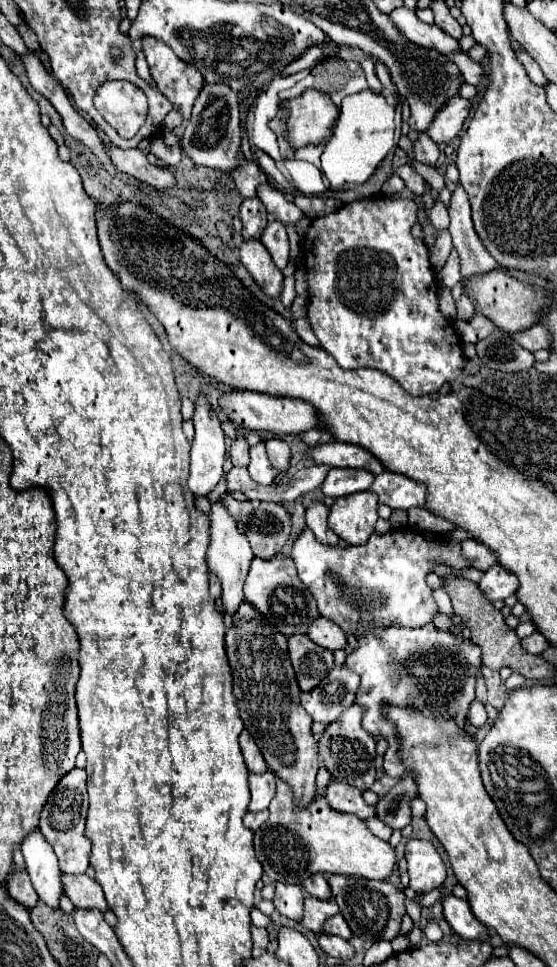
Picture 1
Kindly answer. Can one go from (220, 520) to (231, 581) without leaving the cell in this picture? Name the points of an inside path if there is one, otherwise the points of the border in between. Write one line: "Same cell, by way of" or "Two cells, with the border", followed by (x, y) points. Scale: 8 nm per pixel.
Same cell, by way of (222, 560)

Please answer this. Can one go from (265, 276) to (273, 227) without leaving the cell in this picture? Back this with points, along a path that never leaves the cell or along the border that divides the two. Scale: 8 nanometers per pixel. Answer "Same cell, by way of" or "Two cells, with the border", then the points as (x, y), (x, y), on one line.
Two cells, with the border (260, 239), (262, 241), (262, 244), (268, 249), (268, 252), (270, 252), (270, 256), (272, 257), (274, 264), (282, 271)

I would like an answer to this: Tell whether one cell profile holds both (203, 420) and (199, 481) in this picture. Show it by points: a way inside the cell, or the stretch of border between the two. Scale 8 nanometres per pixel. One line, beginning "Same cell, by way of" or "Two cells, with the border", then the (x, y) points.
Same cell, by way of (197, 479)

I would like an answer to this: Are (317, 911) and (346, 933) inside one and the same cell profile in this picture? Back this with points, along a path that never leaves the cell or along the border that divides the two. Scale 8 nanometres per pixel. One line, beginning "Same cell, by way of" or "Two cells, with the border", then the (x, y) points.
Two cells, with the border (323, 931), (324, 922), (326, 922), (328, 918), (331, 918), (332, 916), (335, 916), (337, 913), (339, 913)

